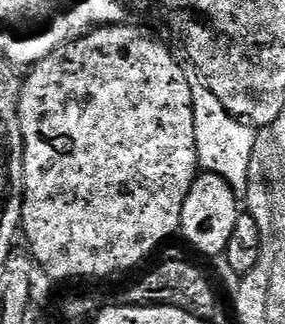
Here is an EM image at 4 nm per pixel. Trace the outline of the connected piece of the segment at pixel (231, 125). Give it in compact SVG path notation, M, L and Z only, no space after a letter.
M195 74L189 78L189 89L193 93L193 121L200 168L208 175L216 175L224 179L235 192L246 192L256 128L250 122L235 118L227 112L221 101Z

